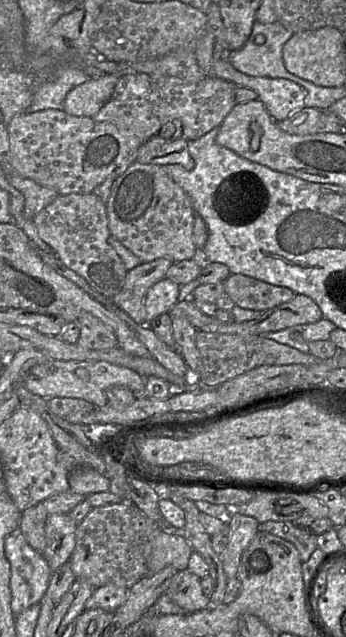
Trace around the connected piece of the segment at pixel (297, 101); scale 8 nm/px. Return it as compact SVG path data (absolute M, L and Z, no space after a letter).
M225 57L213 65L214 76L254 90L271 117L282 121L305 107L307 91L297 83L285 78L249 76L238 70Z

